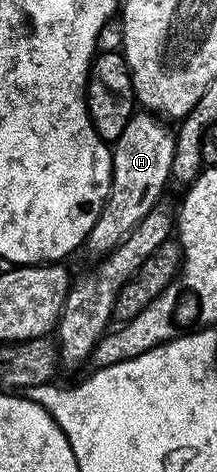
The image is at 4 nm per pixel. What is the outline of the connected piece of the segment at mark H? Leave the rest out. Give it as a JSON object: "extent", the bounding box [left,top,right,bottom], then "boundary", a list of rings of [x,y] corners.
{"extent":[85,112,175,260],"boundary":[[[136,112],[131,115],[129,124],[125,124],[125,132],[113,144],[111,151],[111,187],[109,196],[101,208],[101,216],[97,216],[97,224],[89,232],[85,243],[85,250],[92,254],[92,259],[98,260],[105,254],[117,248],[133,232],[133,228],[141,220],[145,220],[152,208],[160,205],[163,189],[166,188],[167,182],[172,181],[171,165],[173,164],[173,152],[175,151],[175,135],[169,129],[168,123],[160,120],[156,115],[150,112]]]}

